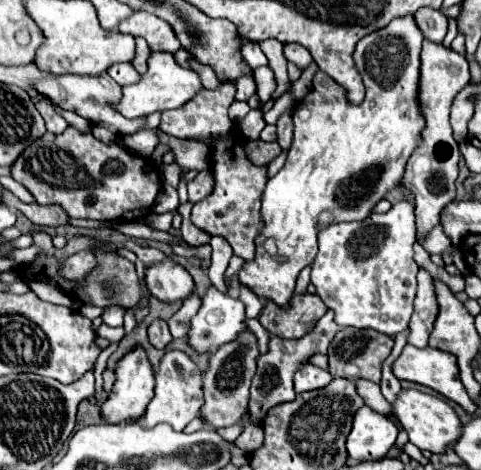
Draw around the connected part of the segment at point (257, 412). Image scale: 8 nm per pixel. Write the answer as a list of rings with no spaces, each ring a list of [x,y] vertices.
[[[326,312],[316,328],[306,334],[302,340],[280,340],[280,338],[272,338],[270,340],[270,350],[258,358],[258,372],[252,378],[252,386],[250,386],[250,400],[256,400],[256,404],[250,404],[250,420],[260,424],[266,416],[266,412],[282,402],[290,402],[294,400],[296,392],[294,392],[294,384],[292,384],[292,376],[294,372],[316,352],[326,354],[326,348],[330,346],[334,334],[338,332],[338,324],[334,322],[332,312]]]

